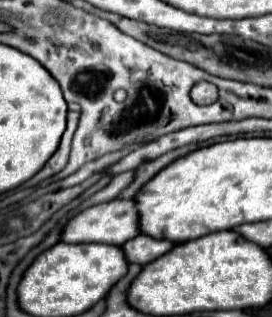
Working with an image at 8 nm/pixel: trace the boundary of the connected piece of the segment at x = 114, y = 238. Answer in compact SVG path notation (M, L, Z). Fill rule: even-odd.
M112 199L94 207L88 207L74 215L60 233L62 243L106 243L106 245L122 245L126 239L132 239L138 233L138 209L134 201Z

